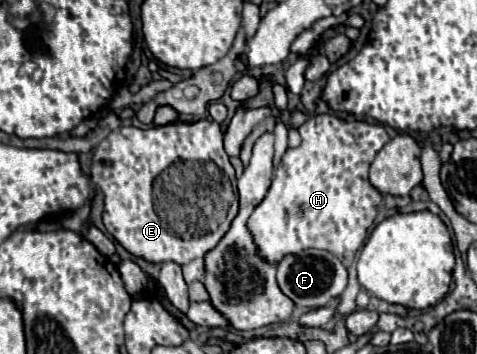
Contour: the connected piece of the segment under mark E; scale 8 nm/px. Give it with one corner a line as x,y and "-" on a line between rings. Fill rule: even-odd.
212,120
150,126
146,130
120,126
112,130
94,150
90,178
104,194
102,222
106,230
126,248
126,252
144,258
150,264
162,264
168,260
188,264
194,258
202,258
220,242
238,210
234,168
222,148
220,124
-
102,160
108,160
110,166
104,166

